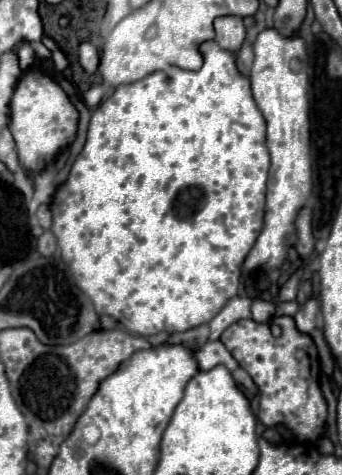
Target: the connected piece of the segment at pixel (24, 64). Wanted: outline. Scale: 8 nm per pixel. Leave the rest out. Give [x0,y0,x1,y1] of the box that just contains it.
[17,43,35,71]

